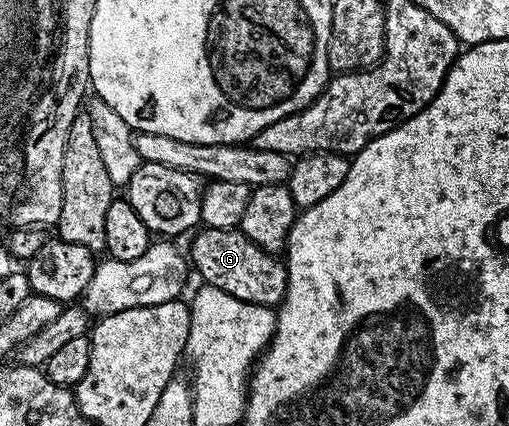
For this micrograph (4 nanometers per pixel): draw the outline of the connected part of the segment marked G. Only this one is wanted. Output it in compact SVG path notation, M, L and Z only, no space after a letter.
M206 228L198 234L190 244L190 252L188 248L188 256L207 285L218 287L244 303L281 305L288 286L286 266L281 259L255 248L254 243L240 230Z

